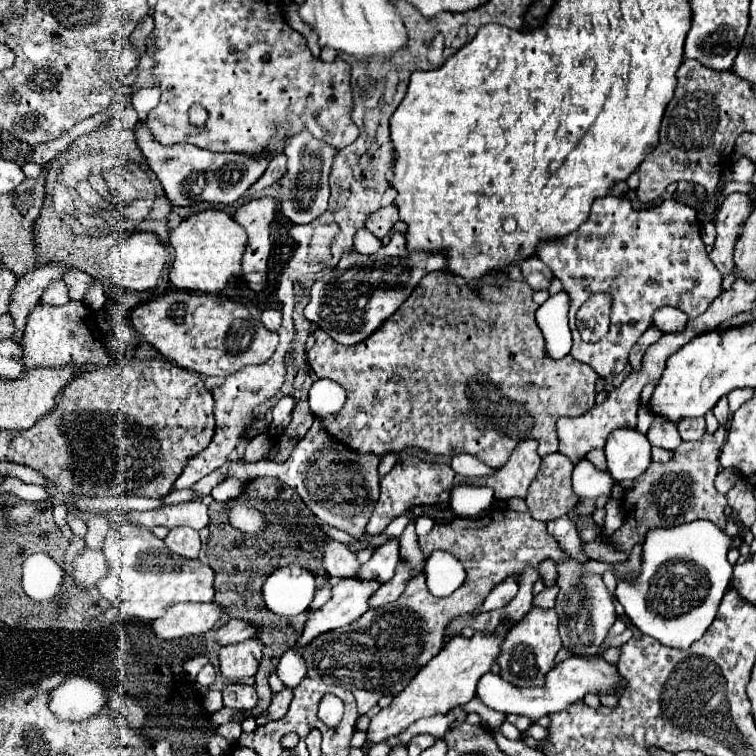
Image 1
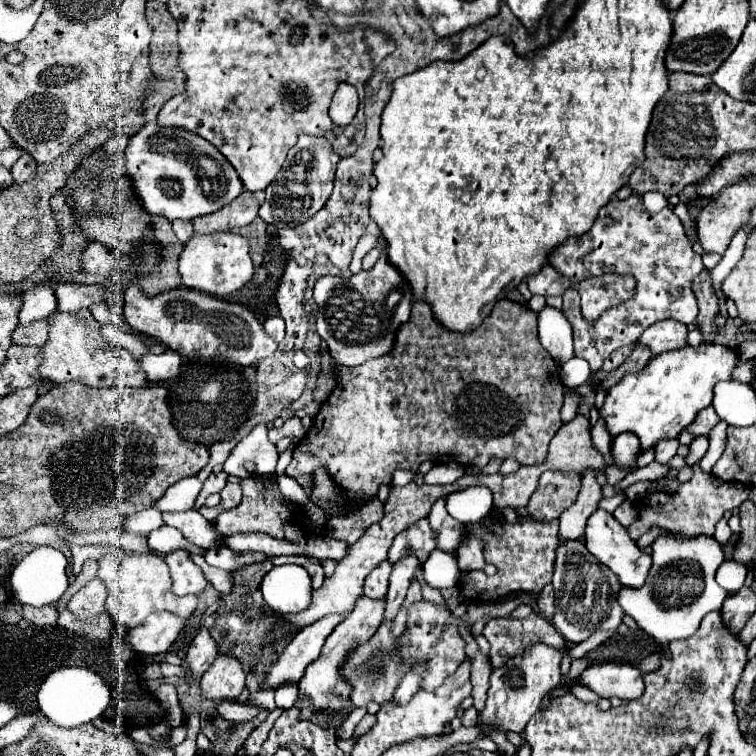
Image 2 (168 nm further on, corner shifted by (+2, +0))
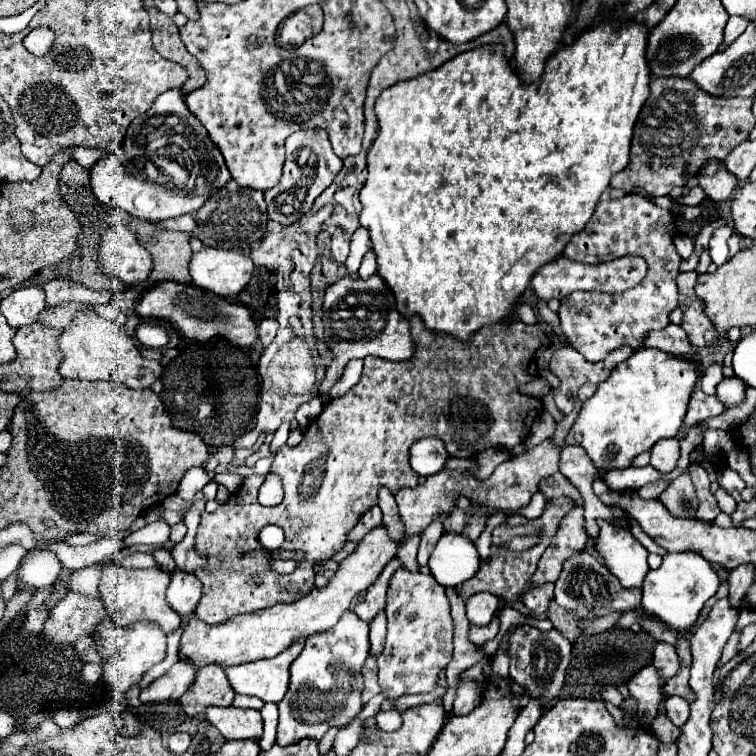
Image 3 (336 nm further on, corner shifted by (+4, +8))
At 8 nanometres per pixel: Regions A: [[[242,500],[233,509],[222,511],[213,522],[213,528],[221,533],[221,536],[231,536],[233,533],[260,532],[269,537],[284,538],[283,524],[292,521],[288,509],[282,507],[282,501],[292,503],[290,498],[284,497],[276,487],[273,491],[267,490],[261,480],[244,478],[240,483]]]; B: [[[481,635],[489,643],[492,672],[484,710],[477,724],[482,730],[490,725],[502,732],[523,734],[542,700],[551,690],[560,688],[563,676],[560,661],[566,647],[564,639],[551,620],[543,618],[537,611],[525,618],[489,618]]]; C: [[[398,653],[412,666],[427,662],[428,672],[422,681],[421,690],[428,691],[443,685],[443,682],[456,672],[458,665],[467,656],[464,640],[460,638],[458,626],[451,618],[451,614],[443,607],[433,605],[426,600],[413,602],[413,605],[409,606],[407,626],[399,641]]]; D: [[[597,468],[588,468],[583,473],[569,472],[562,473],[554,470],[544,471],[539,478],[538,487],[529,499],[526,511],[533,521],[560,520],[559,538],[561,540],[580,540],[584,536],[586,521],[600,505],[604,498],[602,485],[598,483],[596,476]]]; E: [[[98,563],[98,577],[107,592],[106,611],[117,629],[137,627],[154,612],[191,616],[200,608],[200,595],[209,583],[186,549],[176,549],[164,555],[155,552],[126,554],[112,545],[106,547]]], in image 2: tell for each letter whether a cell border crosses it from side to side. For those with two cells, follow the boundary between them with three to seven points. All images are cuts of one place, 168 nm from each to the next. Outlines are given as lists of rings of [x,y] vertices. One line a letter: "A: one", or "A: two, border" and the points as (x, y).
A: one
B: two, border (563, 649), (543, 641), (535, 642), (510, 656), (500, 666), (492, 668)
C: one
D: two, border (581, 474), (580, 488), (576, 498), (559, 515), (559, 518)
E: two, border (163, 555), (172, 581), (171, 589), (177, 595), (192, 593), (199, 596)

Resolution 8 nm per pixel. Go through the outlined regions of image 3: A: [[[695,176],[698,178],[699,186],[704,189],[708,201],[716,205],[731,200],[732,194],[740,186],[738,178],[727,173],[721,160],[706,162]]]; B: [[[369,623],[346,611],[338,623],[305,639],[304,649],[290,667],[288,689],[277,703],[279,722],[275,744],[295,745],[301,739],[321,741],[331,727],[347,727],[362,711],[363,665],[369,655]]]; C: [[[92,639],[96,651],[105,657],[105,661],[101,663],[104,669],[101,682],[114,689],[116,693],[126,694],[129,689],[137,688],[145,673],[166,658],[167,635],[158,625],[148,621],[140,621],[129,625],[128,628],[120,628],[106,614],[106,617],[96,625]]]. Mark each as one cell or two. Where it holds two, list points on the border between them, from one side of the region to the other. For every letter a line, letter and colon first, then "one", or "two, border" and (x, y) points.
A: one
B: one
C: one

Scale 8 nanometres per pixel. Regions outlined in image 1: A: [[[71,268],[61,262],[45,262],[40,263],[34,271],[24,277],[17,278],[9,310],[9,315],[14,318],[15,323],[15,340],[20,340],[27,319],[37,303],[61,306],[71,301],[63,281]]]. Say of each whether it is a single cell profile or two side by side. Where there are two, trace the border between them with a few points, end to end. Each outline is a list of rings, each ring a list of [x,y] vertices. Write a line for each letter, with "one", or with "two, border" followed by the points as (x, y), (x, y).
A: two, border (62, 280), (54, 280), (43, 291), (39, 298), (40, 301)

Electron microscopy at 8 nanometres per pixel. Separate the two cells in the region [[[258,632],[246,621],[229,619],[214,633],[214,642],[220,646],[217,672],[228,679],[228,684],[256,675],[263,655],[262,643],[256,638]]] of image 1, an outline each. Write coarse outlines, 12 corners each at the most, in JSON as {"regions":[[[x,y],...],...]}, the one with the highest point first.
{"regions":[[[229,619],[213,636],[224,647],[255,638],[259,629]],[[256,637],[220,647],[217,672],[238,684],[256,675]]]}

